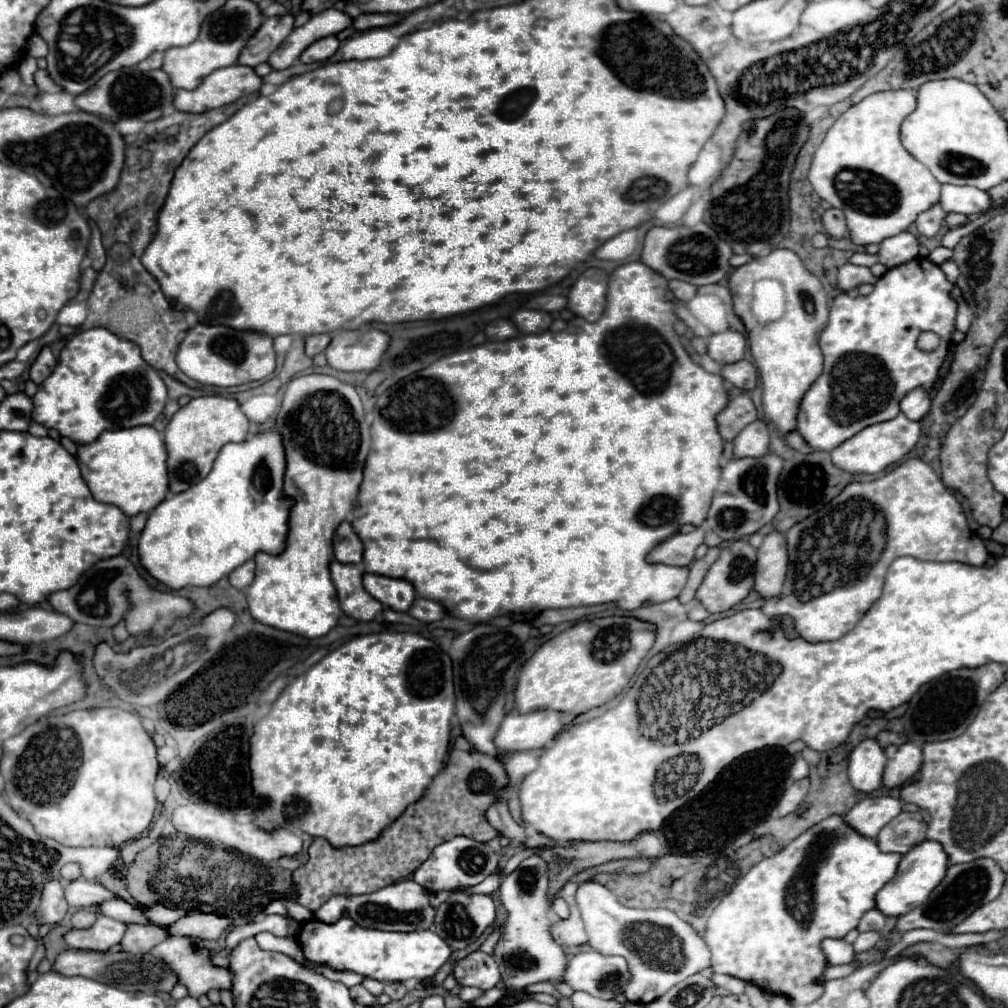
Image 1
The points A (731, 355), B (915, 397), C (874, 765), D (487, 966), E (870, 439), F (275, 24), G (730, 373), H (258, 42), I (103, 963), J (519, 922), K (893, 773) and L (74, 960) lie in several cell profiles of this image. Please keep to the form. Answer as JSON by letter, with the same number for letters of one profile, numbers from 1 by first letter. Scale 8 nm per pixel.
{"A":1,"B":2,"C":3,"D":4,"E":5,"F":6,"G":7,"H":6,"I":8,"J":9,"K":10,"L":8}

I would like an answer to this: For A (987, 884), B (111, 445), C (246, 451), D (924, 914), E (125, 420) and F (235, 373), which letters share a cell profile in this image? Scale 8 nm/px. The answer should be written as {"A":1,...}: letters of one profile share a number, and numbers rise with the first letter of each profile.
{"A":1,"B":2,"C":3,"D":1,"E":4,"F":5}

